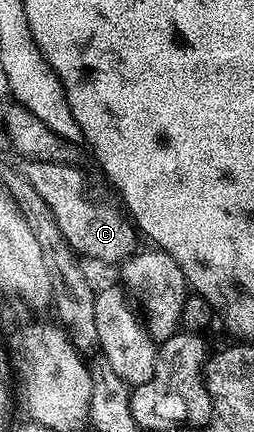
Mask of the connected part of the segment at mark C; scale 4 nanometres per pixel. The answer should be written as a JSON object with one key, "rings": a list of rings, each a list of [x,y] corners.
{"rings":[[[24,160],[25,172],[29,175],[34,173],[34,189],[49,205],[52,219],[69,247],[88,262],[103,261],[114,266],[135,256],[135,244],[141,241],[141,237],[130,216],[118,204],[110,205],[97,190],[91,189],[86,175],[77,166],[67,164],[63,161],[44,161],[38,162],[35,167],[33,161]]]}

